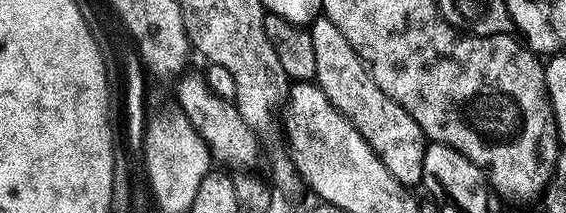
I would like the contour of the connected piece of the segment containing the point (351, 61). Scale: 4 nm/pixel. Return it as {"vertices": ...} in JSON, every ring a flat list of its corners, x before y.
{"vertices":[[319,16,309,23,312,36,312,49,316,51,316,72,314,78,316,85,322,89,324,96,333,106,342,113,348,121,364,136,364,140,376,152,378,159,400,180,400,184,407,188,414,188,417,182,423,181,424,152,428,145,428,139,423,134,420,124,396,104,376,84,376,80,370,78,370,71,361,56,344,40,344,32,332,24,324,16]]}

